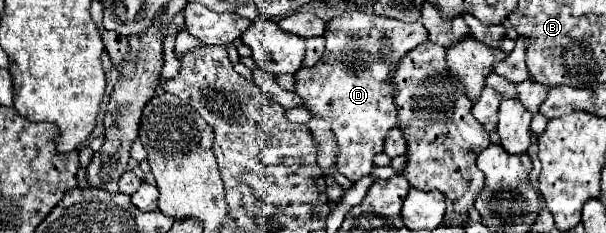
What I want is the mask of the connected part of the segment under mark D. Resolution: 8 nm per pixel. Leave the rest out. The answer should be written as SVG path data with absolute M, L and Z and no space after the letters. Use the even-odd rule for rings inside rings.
M378 17L370 27L370 33L366 33L360 39L368 39L368 35L374 39L388 39L392 43L394 47L392 61L380 55L380 41L372 41L372 47L358 47L360 35L342 35L346 43L328 45L326 57L322 61L318 61L314 67L302 67L298 75L294 75L294 91L300 95L302 105L310 111L312 117L320 117L330 123L338 145L336 167L352 183L372 171L374 167L372 159L376 157L376 153L382 153L386 135L390 133L390 129L398 125L398 115L392 99L394 91L390 81L390 73L396 69L394 63L416 45L428 41L426 27L422 27L420 21L414 23L396 21L396 37L394 37L394 27L392 29L388 27L386 33L384 21L380 21ZM362 61L372 65L362 65Z

